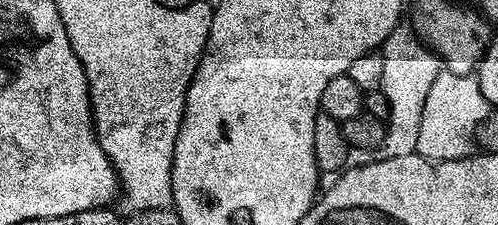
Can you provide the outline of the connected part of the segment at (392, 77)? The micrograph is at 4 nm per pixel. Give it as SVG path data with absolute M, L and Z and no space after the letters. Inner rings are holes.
M401 24L384 40L381 53L385 60L382 92L389 100L390 119L383 141L382 157L409 156L416 153L417 136L429 90L441 71L441 59L410 25Z

